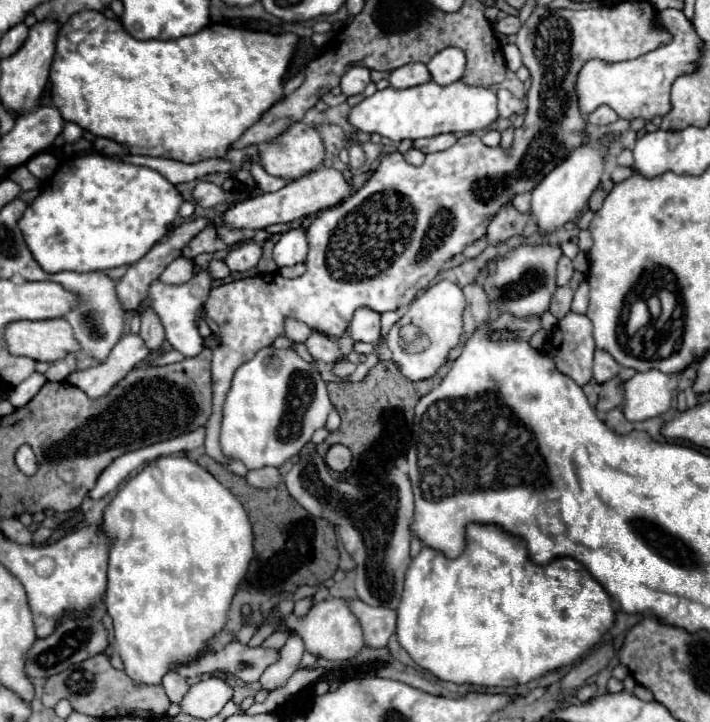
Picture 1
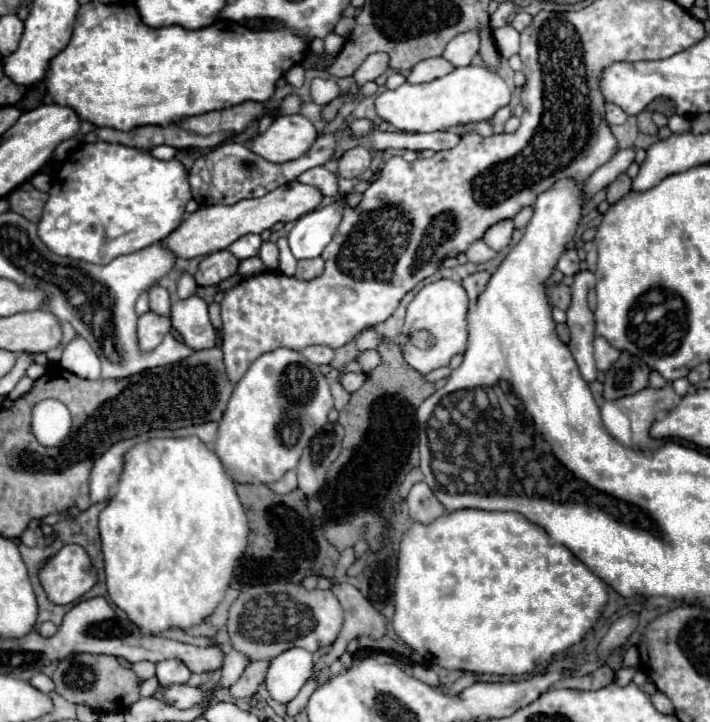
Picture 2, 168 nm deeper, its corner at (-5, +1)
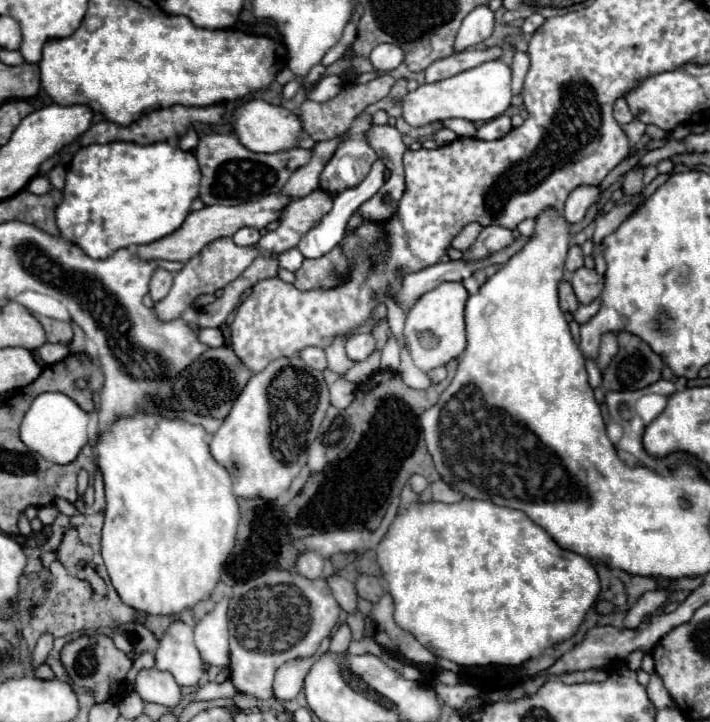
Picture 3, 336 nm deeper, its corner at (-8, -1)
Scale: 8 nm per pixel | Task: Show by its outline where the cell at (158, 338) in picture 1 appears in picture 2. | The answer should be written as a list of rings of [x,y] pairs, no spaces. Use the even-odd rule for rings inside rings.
[[[160,284],[150,286],[148,298],[150,298],[150,310],[156,310],[156,314],[170,314],[170,296],[166,288],[162,288]]]

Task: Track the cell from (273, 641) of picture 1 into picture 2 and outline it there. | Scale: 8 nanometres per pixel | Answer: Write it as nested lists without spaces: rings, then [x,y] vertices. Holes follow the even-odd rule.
[[[266,662],[250,664],[250,668],[246,668],[244,676],[240,676],[240,680],[234,686],[230,686],[230,694],[234,698],[252,698],[256,694],[256,690],[258,690],[260,682],[266,676],[266,670],[268,670]]]

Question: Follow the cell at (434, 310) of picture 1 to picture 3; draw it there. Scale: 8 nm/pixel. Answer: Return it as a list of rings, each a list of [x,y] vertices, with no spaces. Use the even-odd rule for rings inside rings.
[[[443,282],[441,286],[425,292],[409,310],[405,322],[405,342],[409,346],[415,366],[423,372],[445,366],[465,350],[465,302],[469,294],[461,282]]]

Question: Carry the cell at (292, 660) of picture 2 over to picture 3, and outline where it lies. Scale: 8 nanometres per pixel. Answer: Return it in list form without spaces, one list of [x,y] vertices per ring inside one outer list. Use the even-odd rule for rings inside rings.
[[[319,652],[315,656],[299,658],[299,660],[291,660],[291,662],[283,664],[277,670],[275,682],[273,682],[275,698],[283,700],[283,702],[297,698],[297,694],[303,690],[303,680],[305,680],[307,672],[313,668],[315,660],[319,660]]]

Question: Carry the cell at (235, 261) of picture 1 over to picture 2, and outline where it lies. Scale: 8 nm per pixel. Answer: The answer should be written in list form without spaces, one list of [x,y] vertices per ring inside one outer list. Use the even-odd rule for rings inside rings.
[[[244,234],[240,236],[236,242],[232,242],[228,246],[228,250],[238,258],[238,260],[246,260],[246,258],[252,258],[256,256],[256,250],[260,248],[262,244],[262,238],[258,234]]]

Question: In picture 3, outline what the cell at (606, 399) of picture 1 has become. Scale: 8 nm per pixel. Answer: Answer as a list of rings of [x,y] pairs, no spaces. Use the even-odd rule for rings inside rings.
[[[619,332],[619,352],[603,374],[605,392],[639,390],[661,378],[663,360],[637,336]]]

